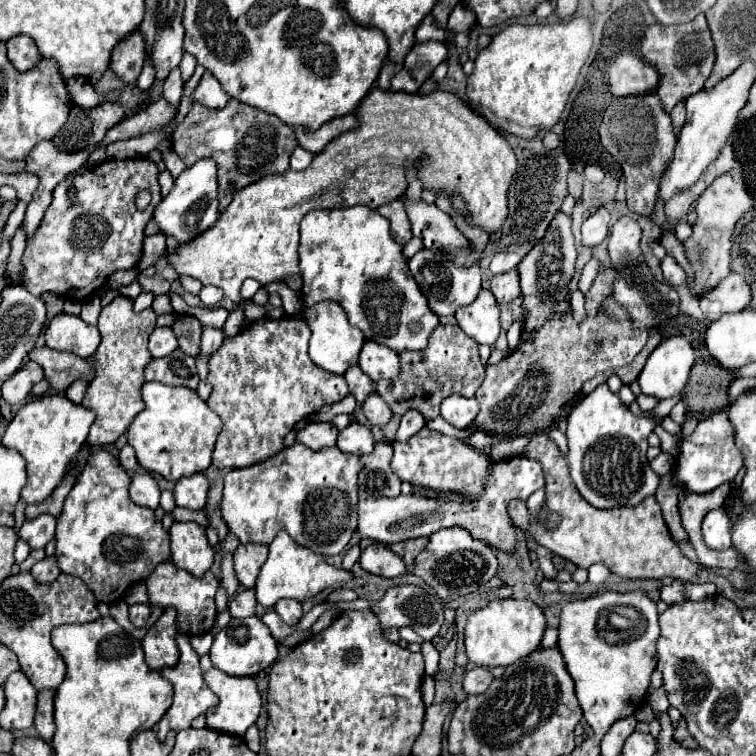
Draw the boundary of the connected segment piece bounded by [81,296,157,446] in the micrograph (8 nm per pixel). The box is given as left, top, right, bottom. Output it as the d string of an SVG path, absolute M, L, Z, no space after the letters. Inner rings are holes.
M117 296L111 304L107 304L101 310L97 324L101 332L101 344L95 352L97 376L87 388L87 394L81 402L85 408L97 414L87 438L89 446L113 444L121 434L127 432L133 418L145 408L141 400L141 386L145 384L143 368L151 360L151 354L147 350L147 338L155 328L155 318L157 314L151 308L135 314L133 300L125 296Z

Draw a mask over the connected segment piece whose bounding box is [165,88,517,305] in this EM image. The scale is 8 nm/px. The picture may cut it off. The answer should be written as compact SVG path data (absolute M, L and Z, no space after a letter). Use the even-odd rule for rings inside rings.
M373 88L359 104L357 114L359 128L345 132L343 136L329 142L325 150L313 158L309 168L301 172L287 170L281 176L267 176L235 192L233 202L219 214L219 220L207 232L203 232L203 236L195 236L191 244L179 244L173 252L165 252L167 264L171 264L177 274L193 276L203 286L213 284L223 288L224 295L238 305L243 280L255 278L261 286L265 286L269 282L283 280L287 274L299 274L299 222L307 212L315 208L343 208L355 204L379 208L387 202L397 200L407 190L403 166L411 160L419 160L423 152L427 152L429 156L427 164L421 162L419 172L425 188L445 190L447 194L459 192L467 202L467 210L471 212L471 220L475 226L481 226L487 232L495 232L501 228L507 218L507 188L515 174L517 158L505 138L477 112L463 104L455 94L437 90L421 96Z

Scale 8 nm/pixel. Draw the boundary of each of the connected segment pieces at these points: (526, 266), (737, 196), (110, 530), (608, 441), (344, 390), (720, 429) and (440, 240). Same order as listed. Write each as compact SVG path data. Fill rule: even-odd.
M557 212L539 244L531 248L531 252L519 262L519 278L521 278L521 294L523 294L523 308L527 310L525 326L523 326L523 340L529 338L529 334L543 324L547 316L559 314L561 306L567 306L569 290L567 282L573 276L575 266L575 244L573 244L573 232L571 232L571 216Z
M731 174L717 176L713 184L699 196L697 222L693 224L693 236L685 242L689 262L697 274L697 284L707 284L715 288L729 274L729 250L731 250L729 236L739 216L751 210L753 204L755 200L747 194L743 180L735 180L731 178Z
M95 448L87 460L87 466L79 474L75 486L71 488L63 512L57 518L55 532L55 560L65 574L79 576L87 588L95 594L99 602L117 602L125 596L133 582L145 580L159 562L169 560L169 534L163 530L161 522L155 522L155 514L149 508L141 508L127 496L131 486L131 476L121 468L117 458L105 448Z
M601 384L601 386L597 386L591 394L585 394L575 406L573 406L573 410L571 410L571 414L567 416L567 432L565 432L565 436L567 436L567 442L569 442L569 456L567 456L567 462L569 462L569 470L571 470L571 478L573 478L573 484L577 486L577 490L579 490L579 494L591 504L591 506L595 506L595 508L617 508L617 506L633 506L633 504L639 504L643 498L647 498L647 496L653 496L655 494L655 490L657 490L657 486L659 486L659 476L651 470L651 466L649 466L649 460L647 460L647 456L645 456L645 452L647 452L647 436L653 432L653 428L657 426L657 424L661 424L661 421L664 417L668 416L671 409L681 400L681 395L676 395L669 399L662 400L657 407L654 408L652 413L648 416L635 416L621 400L619 400L619 396L617 394L613 394L611 390L609 390L609 386L607 384Z
M261 318L243 328L237 336L225 338L223 346L209 360L207 380L213 386L213 392L207 400L207 406L219 414L223 430L217 438L213 450L213 466L217 468L247 468L275 456L283 450L283 438L299 420L311 418L321 406L335 404L349 394L347 382L343 376L321 370L313 364L307 354L311 330L301 318Z
M715 412L703 418L691 436L681 440L673 474L681 486L685 486L695 494L703 494L715 490L725 482L731 482L741 466L743 460L741 460L741 452L733 442L733 426L725 412Z
M407 196L399 198L405 204L413 236L423 238L425 248L449 248L455 252L455 262L465 264L469 260L467 238L455 228L451 216L437 208L437 204L427 204L423 200L409 200Z

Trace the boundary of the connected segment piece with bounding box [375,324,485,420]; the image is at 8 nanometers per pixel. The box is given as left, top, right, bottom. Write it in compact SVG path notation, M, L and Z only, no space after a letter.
M439 324L429 336L429 346L421 352L401 352L401 372L395 378L379 380L375 390L389 404L395 414L405 414L409 408L417 408L425 420L439 414L439 404L451 394L473 398L483 384L485 366L479 360L479 344L471 340L459 326Z

